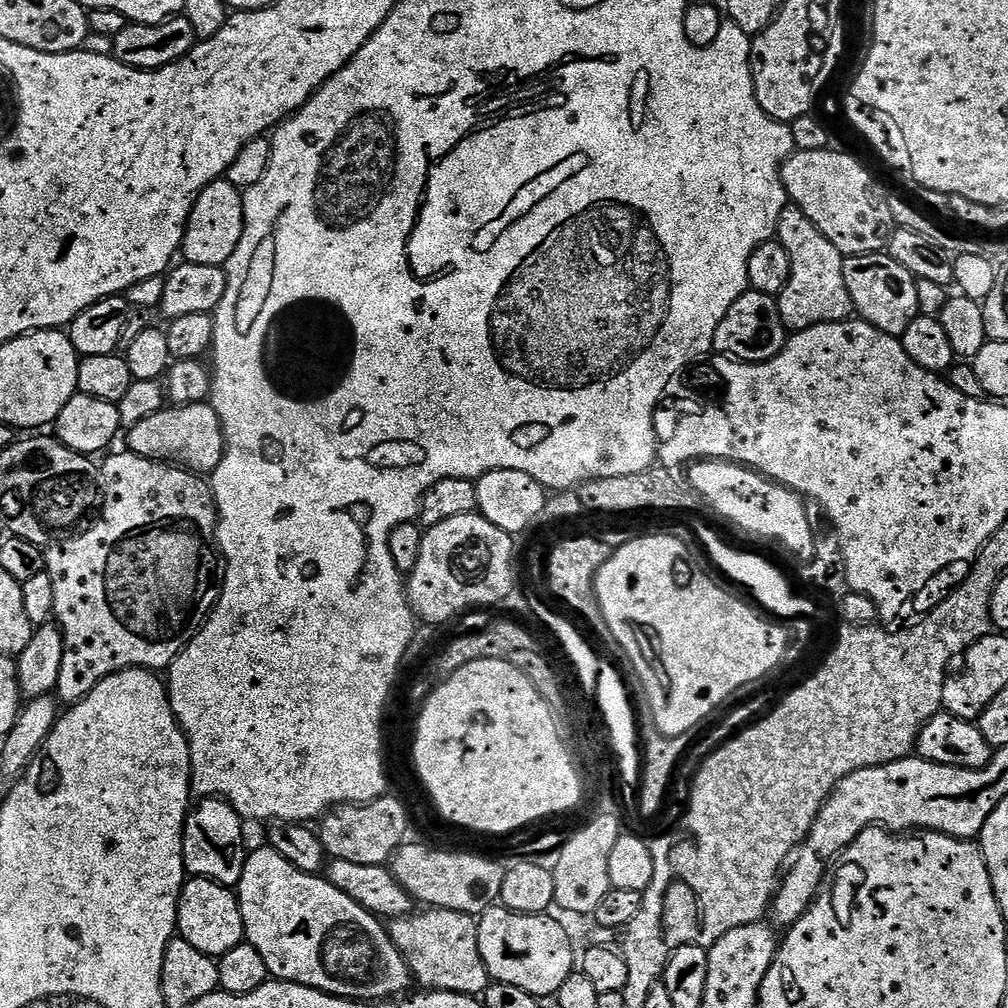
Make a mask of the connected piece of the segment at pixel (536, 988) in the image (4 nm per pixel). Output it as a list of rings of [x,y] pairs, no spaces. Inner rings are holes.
[[[493,906],[487,908],[486,911],[480,913],[478,917],[478,950],[482,950],[482,962],[486,966],[489,977],[495,983],[509,984],[510,986],[518,986],[518,990],[526,990],[531,996],[537,998],[555,997],[556,991],[562,986],[562,982],[566,982],[566,978],[570,978],[570,974],[574,971],[574,965],[577,963],[577,953],[572,953],[572,940],[568,937],[568,932],[559,924],[556,920],[551,920],[551,915],[541,914],[538,916],[527,916],[526,914],[518,914],[517,912],[511,912],[509,908],[503,906]]]

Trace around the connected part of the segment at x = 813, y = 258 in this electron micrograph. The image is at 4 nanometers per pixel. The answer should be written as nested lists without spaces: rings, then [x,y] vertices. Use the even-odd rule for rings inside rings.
[[[791,202],[778,218],[775,239],[780,241],[786,254],[790,254],[790,282],[786,282],[786,290],[782,290],[778,297],[785,329],[789,333],[801,332],[810,326],[849,319],[853,311],[850,290],[846,290],[845,256],[838,246],[834,246],[834,242],[830,242],[830,238],[802,214],[799,206]]]

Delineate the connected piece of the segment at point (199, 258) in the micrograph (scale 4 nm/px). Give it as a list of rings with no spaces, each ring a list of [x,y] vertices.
[[[227,178],[216,180],[210,186],[200,191],[200,197],[194,202],[192,213],[188,224],[184,228],[184,243],[182,245],[182,256],[189,264],[198,266],[224,266],[229,258],[238,250],[238,242],[242,238],[244,229],[244,198],[241,189],[233,186]]]

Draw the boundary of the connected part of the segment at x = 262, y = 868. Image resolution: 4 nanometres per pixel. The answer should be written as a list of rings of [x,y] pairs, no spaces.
[[[271,846],[263,847],[248,853],[238,885],[238,899],[245,941],[262,954],[269,977],[342,996],[345,1000],[387,1001],[407,993],[408,984],[413,983],[412,971],[404,961],[404,955],[394,946],[385,921],[358,906],[354,898],[346,898],[346,894],[323,875],[298,870]]]

